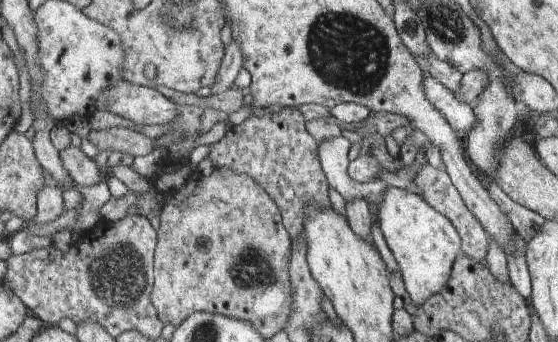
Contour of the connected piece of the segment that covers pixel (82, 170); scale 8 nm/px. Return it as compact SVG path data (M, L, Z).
M69 145L60 151L60 156L77 185L91 186L105 180L107 170L98 167L83 149Z

